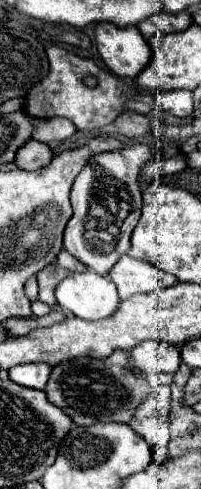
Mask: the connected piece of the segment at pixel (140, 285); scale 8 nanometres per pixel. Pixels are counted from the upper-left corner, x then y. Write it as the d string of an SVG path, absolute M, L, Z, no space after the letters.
M122 255L118 263L112 267L108 277L118 287L120 299L132 297L136 293L150 293L156 289L166 289L178 283L178 279L166 271L160 271L156 265L150 265L146 261L132 259L128 255Z

